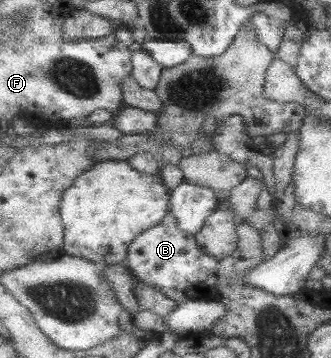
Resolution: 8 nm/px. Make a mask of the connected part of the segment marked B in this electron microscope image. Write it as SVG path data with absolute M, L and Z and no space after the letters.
M169 212L168 216L158 225L153 226L146 233L139 234L129 246L126 264L132 269L132 274L140 284L148 285L163 292L176 301L218 299L219 264L220 261L211 254L206 254L197 245L196 234L188 234L177 225L177 218Z

